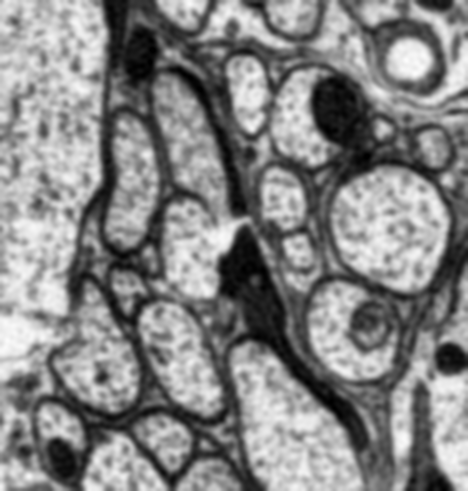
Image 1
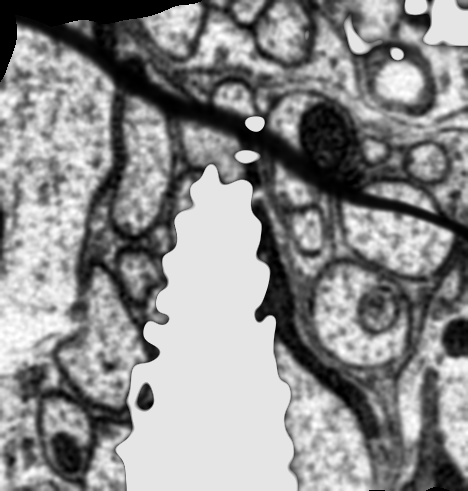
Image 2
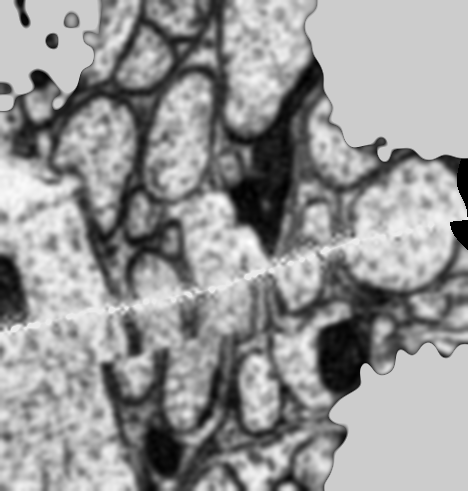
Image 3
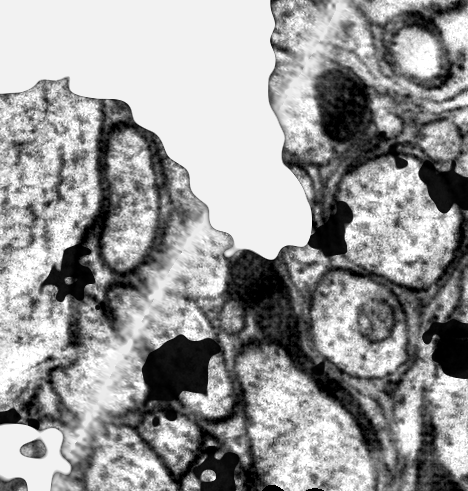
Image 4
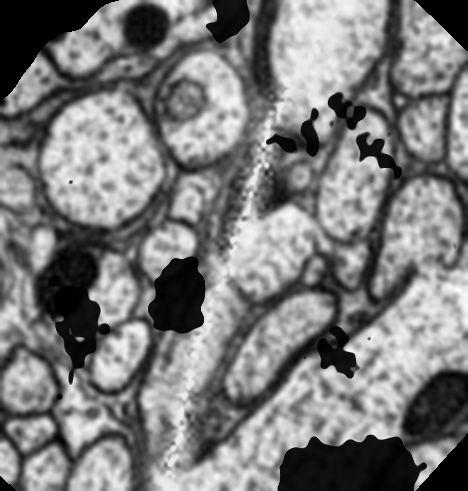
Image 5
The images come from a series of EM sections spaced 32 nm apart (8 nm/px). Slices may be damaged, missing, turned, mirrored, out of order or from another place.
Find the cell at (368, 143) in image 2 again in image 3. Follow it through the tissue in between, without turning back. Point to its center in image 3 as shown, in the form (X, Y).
(382, 326)

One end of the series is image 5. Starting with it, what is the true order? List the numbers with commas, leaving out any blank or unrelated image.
5, 4, 3, 2, 1

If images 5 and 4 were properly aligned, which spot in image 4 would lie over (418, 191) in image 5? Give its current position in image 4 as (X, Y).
(134, 389)

